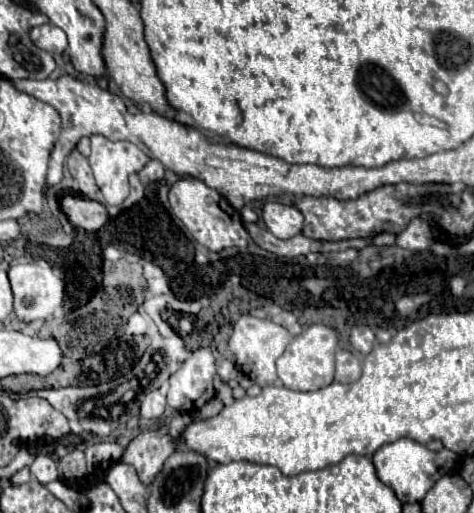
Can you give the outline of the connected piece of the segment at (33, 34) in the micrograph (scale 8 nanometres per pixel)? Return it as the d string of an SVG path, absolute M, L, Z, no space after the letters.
M50 23L46 25L40 25L40 27L34 27L30 31L30 39L44 51L48 53L64 53L68 41L66 41L66 33Z

